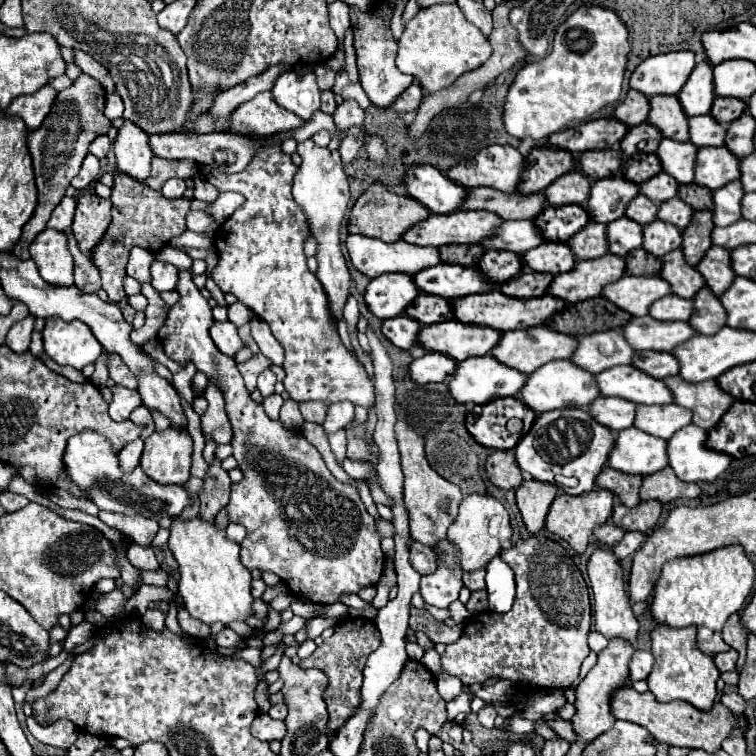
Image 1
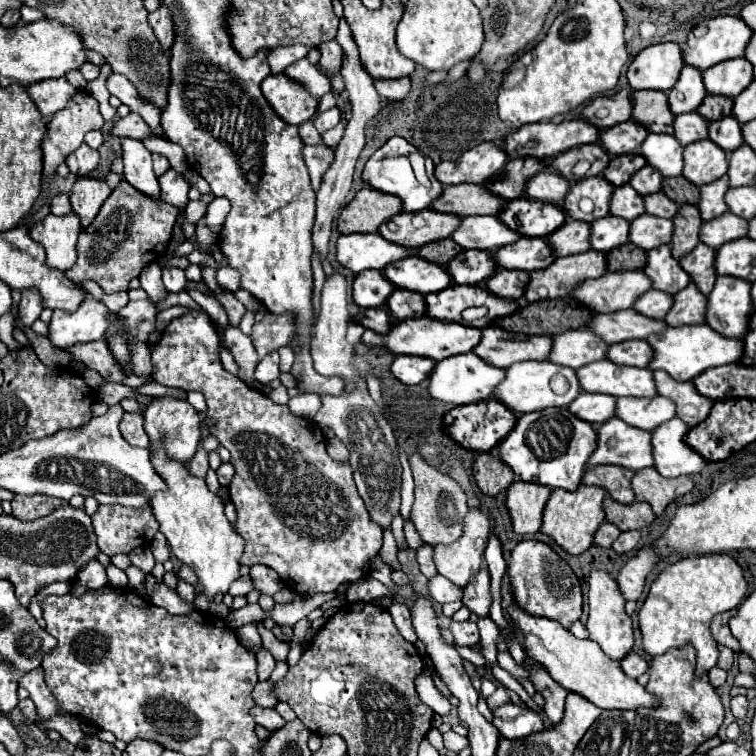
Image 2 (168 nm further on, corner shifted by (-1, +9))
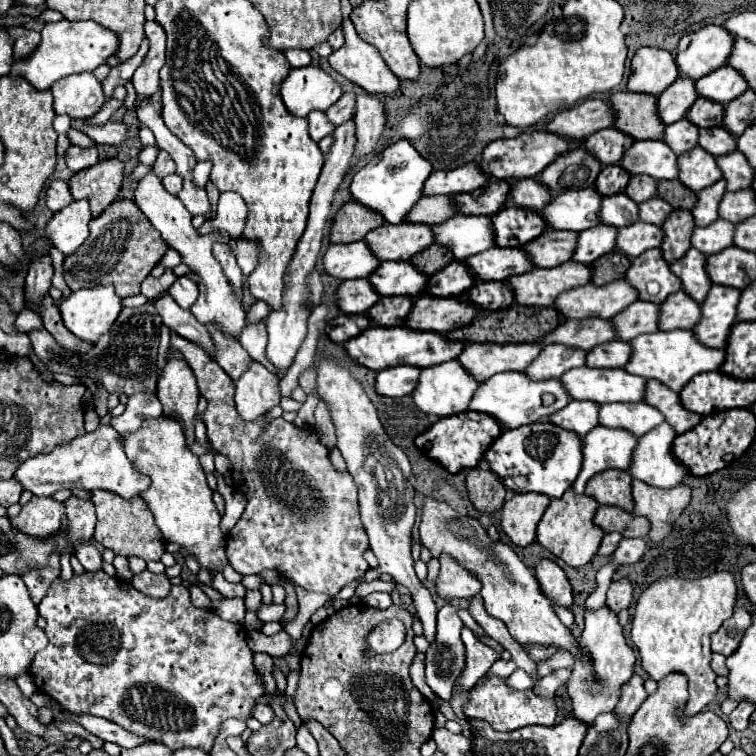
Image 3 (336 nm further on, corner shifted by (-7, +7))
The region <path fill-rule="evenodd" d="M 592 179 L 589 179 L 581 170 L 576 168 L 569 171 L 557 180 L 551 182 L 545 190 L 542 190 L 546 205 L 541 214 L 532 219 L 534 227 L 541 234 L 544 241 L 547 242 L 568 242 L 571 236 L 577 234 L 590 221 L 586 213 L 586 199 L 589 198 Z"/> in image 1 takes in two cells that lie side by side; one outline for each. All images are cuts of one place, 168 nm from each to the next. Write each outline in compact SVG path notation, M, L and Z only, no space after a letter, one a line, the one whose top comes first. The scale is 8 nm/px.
M576 168L569 171L557 180L551 182L545 190L542 190L546 205L565 206L570 204L586 205L589 198L592 179L589 179L581 170Z
M570 204L561 207L545 205L532 221L544 241L566 243L587 226L590 219L585 206Z

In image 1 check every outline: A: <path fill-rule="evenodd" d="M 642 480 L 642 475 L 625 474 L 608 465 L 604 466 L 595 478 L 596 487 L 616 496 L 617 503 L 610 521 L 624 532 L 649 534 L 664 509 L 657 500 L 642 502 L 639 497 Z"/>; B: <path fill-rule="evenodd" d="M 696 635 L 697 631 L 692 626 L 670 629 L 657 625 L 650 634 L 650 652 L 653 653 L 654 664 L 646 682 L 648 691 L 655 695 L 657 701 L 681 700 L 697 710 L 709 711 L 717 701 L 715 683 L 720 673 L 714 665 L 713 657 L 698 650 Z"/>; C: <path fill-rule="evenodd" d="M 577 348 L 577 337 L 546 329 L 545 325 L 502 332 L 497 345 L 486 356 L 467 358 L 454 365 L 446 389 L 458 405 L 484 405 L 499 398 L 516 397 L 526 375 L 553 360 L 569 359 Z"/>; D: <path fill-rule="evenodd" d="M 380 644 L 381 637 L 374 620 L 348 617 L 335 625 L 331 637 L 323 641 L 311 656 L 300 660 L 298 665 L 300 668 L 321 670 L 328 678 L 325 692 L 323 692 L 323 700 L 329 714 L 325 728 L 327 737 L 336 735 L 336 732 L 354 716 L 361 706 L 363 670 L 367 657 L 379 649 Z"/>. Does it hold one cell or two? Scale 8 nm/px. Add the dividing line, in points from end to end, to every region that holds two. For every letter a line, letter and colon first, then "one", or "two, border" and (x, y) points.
A: two, border (641, 502), (633, 507), (626, 507), (620, 502), (617, 503)
B: one
C: two, border (490, 354), (502, 364), (516, 369), (525, 375)
D: one

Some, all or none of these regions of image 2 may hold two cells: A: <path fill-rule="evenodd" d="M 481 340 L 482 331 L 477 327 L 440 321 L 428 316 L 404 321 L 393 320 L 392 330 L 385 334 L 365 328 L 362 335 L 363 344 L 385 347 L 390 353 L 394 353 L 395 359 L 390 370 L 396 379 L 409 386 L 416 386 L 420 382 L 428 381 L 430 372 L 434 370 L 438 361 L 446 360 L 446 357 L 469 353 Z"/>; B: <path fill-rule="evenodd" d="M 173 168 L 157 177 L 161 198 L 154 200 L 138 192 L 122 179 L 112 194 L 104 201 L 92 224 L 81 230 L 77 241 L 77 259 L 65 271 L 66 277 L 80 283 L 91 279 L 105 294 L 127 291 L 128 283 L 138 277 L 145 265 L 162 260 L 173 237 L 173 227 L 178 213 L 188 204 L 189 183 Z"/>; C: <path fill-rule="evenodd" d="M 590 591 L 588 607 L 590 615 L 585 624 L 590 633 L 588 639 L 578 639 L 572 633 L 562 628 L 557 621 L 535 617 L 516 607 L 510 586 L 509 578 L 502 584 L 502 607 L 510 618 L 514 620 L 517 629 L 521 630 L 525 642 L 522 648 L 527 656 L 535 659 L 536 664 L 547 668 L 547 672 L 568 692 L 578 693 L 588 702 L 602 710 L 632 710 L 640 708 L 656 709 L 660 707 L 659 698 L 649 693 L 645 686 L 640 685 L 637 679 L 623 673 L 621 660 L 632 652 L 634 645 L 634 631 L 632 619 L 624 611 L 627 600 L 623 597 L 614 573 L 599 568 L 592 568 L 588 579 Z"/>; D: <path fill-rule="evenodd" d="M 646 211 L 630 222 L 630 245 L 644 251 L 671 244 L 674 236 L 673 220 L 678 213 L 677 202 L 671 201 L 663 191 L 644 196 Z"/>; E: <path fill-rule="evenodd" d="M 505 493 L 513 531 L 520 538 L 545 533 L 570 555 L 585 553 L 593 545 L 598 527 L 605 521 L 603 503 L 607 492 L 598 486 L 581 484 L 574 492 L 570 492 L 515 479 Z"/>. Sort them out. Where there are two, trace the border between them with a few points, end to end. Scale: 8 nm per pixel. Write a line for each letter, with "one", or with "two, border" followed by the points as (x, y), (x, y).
A: two, border (395, 356), (402, 354), (425, 356), (436, 362)
B: two, border (161, 198), (171, 203), (181, 209)
C: two, border (588, 638), (593, 640), (611, 659), (620, 662)
D: two, border (645, 212), (659, 216), (672, 220)
E: two, border (552, 489), (550, 496), (543, 506), (542, 520), (539, 526), (540, 531)

